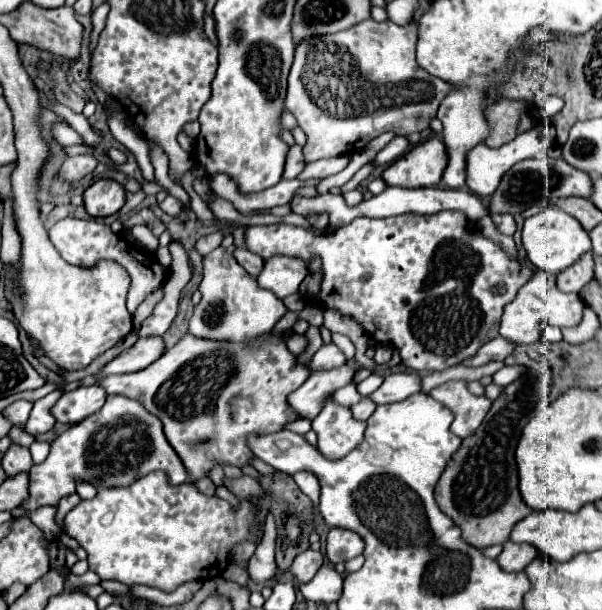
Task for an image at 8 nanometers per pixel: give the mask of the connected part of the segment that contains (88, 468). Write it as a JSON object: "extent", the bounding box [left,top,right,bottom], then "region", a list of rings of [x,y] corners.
{"extent":[20,394,188,510],"region":[[[122,394],[106,396],[106,404],[102,406],[102,410],[64,430],[50,444],[48,458],[42,464],[32,466],[32,470],[28,472],[28,498],[20,508],[36,510],[40,506],[58,506],[60,498],[76,492],[78,480],[94,486],[116,488],[128,486],[156,470],[166,472],[168,484],[172,486],[184,484],[188,480],[186,468],[182,468],[178,454],[168,444],[162,432],[162,422],[138,400],[126,398]]]}

